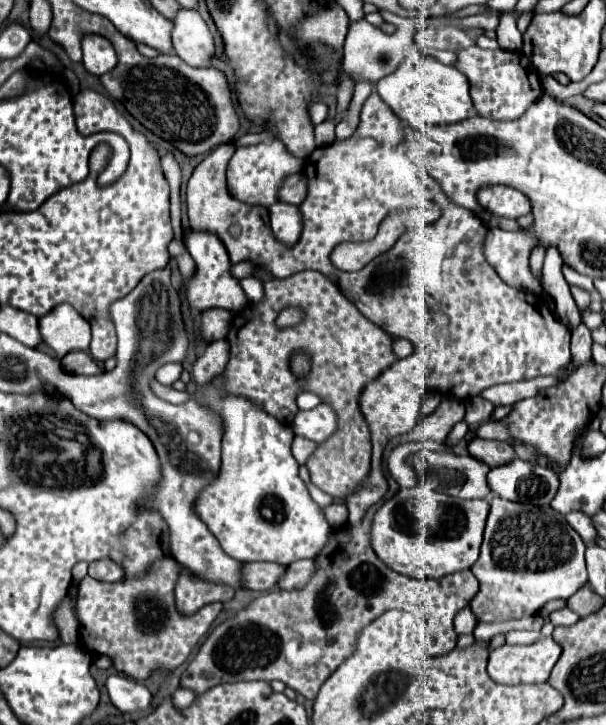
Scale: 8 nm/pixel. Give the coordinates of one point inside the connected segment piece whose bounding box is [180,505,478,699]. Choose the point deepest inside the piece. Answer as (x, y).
(350, 587)

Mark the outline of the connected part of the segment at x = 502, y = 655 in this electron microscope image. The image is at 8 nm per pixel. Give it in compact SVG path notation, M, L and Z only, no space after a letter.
M544 637L532 645L502 645L490 651L488 675L498 683L544 683L560 659L562 647Z

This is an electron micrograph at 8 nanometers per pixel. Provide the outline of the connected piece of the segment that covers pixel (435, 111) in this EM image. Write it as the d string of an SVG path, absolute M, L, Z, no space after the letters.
M410 53L392 75L384 77L376 85L376 89L382 101L392 109L392 113L412 129L458 123L472 113L468 79L458 69L442 65L432 57L424 57L422 53Z

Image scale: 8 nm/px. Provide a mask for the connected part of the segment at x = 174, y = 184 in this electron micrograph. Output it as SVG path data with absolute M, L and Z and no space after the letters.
M168 153L162 157L162 171L170 185L170 203L172 203L172 227L174 227L174 239L182 239L183 229L181 224L181 197L180 188L182 173L174 155Z

